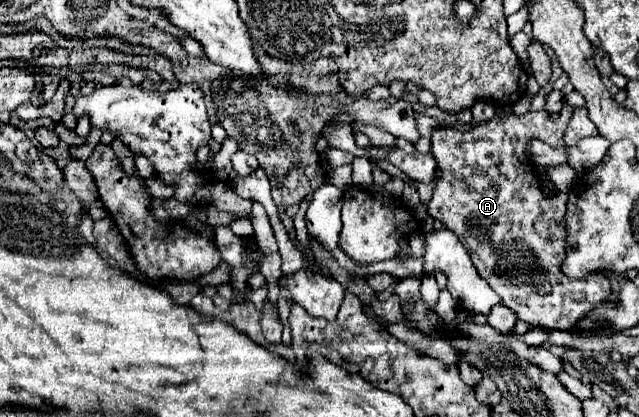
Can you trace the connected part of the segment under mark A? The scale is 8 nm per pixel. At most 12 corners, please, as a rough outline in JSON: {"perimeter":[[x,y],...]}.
{"perimeter":[[573,107],[439,126],[429,216],[519,320],[565,330],[611,294],[569,280],[565,192],[527,140]]}

